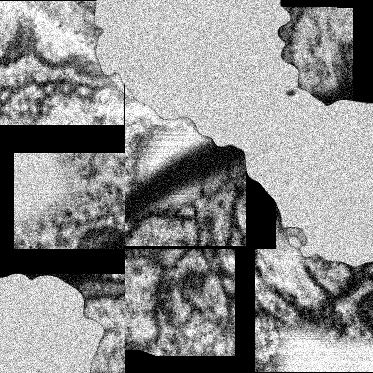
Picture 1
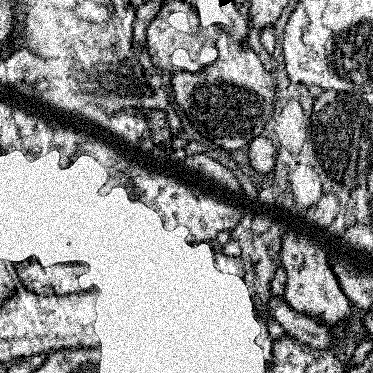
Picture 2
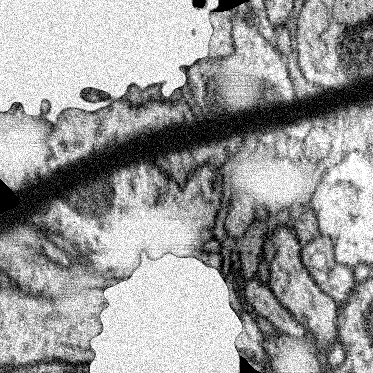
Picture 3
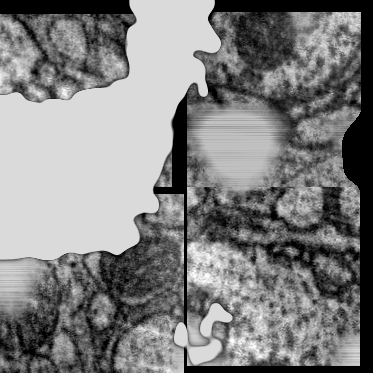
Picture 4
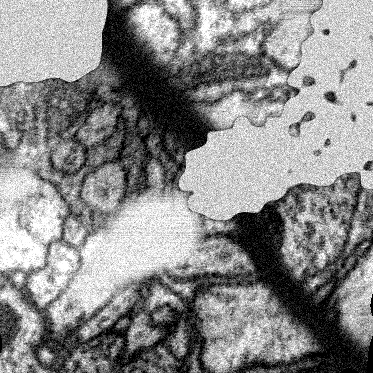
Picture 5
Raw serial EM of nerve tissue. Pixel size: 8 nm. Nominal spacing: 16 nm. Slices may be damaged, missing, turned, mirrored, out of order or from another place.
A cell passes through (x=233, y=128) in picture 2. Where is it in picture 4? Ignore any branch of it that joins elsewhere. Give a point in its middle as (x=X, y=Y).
(x=135, y=263)

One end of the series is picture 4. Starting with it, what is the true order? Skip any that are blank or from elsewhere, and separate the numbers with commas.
4, 3, 5, 1, 2

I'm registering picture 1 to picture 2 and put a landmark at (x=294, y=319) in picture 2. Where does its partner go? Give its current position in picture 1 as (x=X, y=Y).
(x=266, y=293)

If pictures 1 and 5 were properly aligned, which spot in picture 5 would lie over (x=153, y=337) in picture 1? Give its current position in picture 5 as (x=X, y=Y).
(x=206, y=365)

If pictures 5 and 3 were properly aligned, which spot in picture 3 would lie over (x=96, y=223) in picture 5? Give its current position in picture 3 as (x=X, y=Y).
(x=286, y=217)

